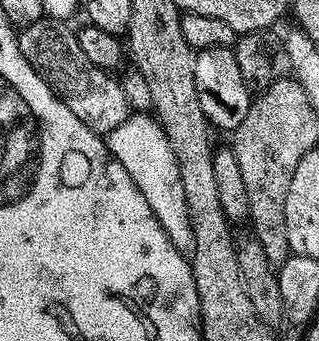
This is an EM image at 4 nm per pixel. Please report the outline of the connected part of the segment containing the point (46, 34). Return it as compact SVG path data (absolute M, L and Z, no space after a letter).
M45 17L23 28L18 35L22 53L74 117L81 119L91 131L113 131L130 114L121 84L110 77L109 72L90 65L86 53L82 53L82 45L78 45L76 31L68 26L67 22Z

